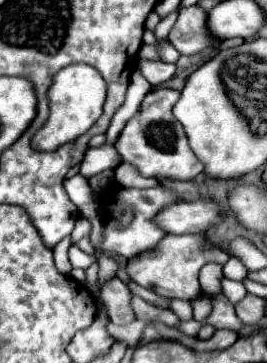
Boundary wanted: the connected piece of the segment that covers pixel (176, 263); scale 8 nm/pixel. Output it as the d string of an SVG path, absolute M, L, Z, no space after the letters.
M204 234L196 236L166 236L154 252L144 252L136 258L130 260L126 266L126 272L130 278L140 284L142 288L148 288L164 298L180 298L180 300L192 300L200 294L200 282L198 282L198 272L204 264L208 262L218 262L218 258L230 258L224 250L212 248L212 250L202 250L202 244L206 242Z

